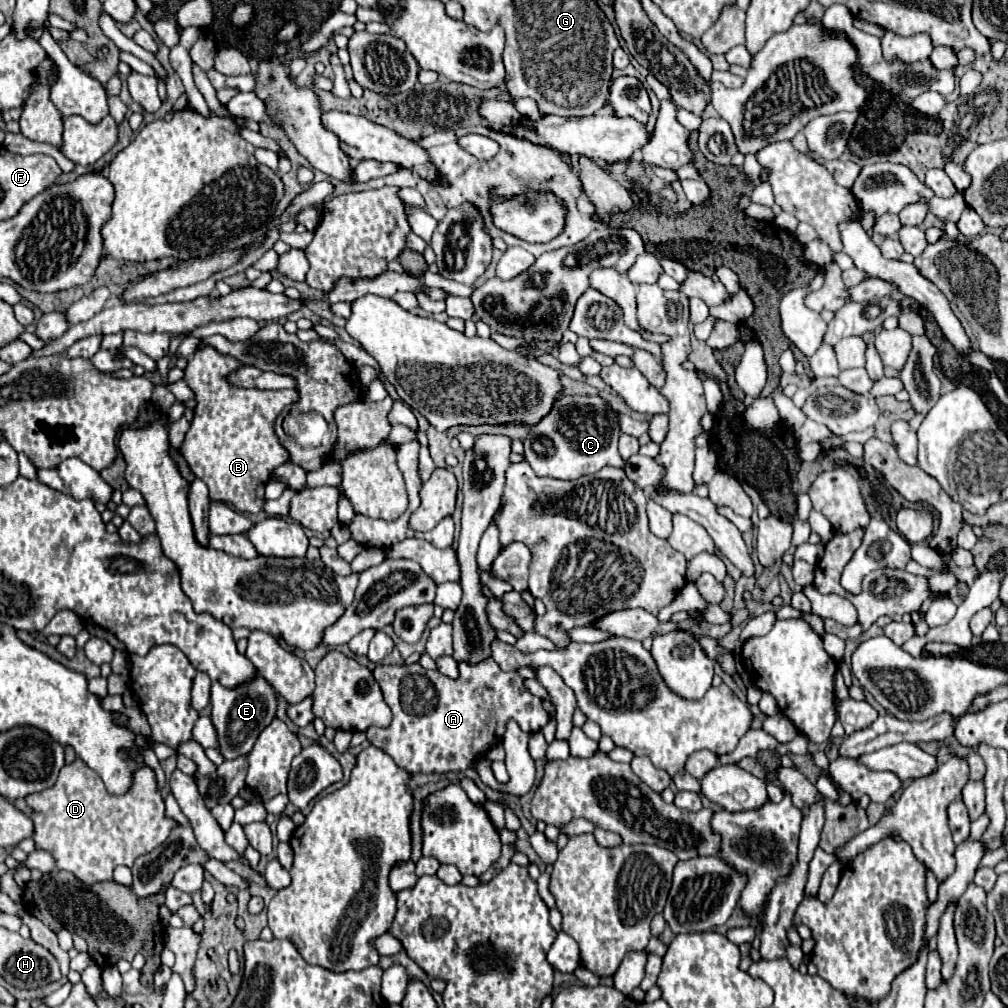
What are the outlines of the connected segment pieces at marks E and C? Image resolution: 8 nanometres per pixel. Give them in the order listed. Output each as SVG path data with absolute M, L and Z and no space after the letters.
M256 677L256 683L248 683L248 687L236 687L236 691L228 691L214 681L212 685L212 723L218 733L218 751L224 759L236 759L246 755L256 743L256 735L274 719L278 707L278 695L264 683L264 679Z
M562 395L552 411L530 429L524 439L526 461L538 477L554 477L576 481L584 475L596 473L606 465L624 467L618 453L620 421L602 397L592 395Z

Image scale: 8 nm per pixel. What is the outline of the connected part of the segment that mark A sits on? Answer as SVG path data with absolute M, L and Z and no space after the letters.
M494 659L478 663L476 667L468 667L466 663L460 663L458 681L442 675L440 671L428 671L418 663L416 665L376 665L372 673L378 685L382 687L384 701L390 705L394 719L392 725L386 729L370 727L366 731L366 737L370 745L388 753L394 759L394 763L408 773L464 771L466 767L470 767L474 757L484 755L496 741L500 741L500 735L504 733L504 723L508 719L514 719L524 733L540 731L548 723L548 715L542 709L542 701L526 691L522 677L516 671L500 671Z

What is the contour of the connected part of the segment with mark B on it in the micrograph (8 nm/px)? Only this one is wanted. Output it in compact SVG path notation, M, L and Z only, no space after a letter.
M204 347L204 351L196 351L184 369L184 381L196 393L196 409L190 429L184 435L182 443L182 457L186 459L194 477L206 483L210 501L220 501L236 507L238 511L246 513L260 513L264 505L264 487L270 479L270 471L288 461L288 453L280 447L280 441L274 435L274 419L276 415L290 403L298 399L296 389L282 389L282 391L260 391L260 389L238 389L228 385L224 379L230 371L242 367L236 359L224 359L224 355L216 355L212 347Z

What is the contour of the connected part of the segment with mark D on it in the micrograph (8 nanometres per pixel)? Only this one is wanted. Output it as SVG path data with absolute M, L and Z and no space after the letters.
M76 759L72 765L62 767L60 777L54 787L50 787L48 791L30 795L26 801L34 809L34 813L32 813L32 821L34 821L32 839L36 841L36 847L50 851L56 859L58 869L74 873L78 879L84 879L84 883L110 881L112 873L118 865L132 867L136 857L152 851L154 847L164 843L168 833L178 825L176 821L168 819L164 815L164 809L166 809L164 799L156 789L156 777L150 767L142 767L140 771L136 771L132 791L116 797L106 791L104 783L96 775L96 771L92 771L86 763L80 763L80 759Z

